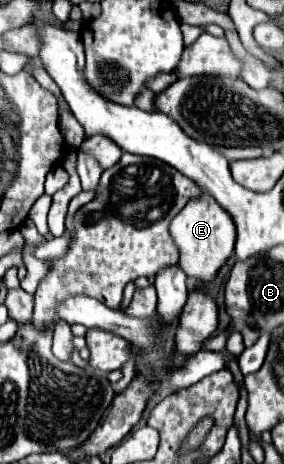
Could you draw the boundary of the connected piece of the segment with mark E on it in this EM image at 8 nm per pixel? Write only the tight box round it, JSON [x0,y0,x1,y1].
[170,190,236,282]

